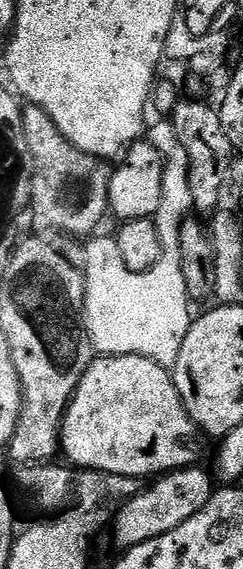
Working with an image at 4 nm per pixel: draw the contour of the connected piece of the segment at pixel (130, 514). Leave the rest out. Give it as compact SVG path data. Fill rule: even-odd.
M199 469L173 470L156 477L136 498L129 498L118 507L119 515L115 518L115 542L120 546L120 551L126 552L145 540L165 536L165 532L173 532L173 528L185 524L189 516L197 516L197 512L201 512L201 508L209 504L217 486L216 483L211 483L210 473L207 475Z

